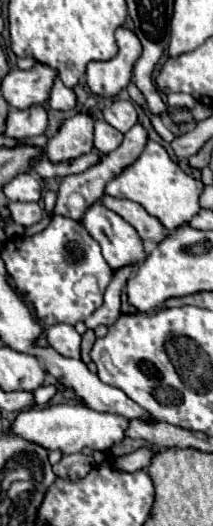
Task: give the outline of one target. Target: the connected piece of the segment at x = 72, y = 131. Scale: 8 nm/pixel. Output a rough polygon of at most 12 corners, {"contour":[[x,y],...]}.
{"contour":[[70,117],[46,145],[50,163],[90,153],[94,119]]}

